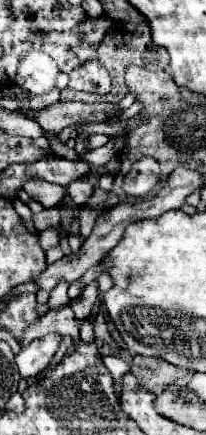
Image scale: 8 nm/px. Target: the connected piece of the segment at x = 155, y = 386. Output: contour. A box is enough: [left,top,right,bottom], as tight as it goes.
[131,355,189,395]

